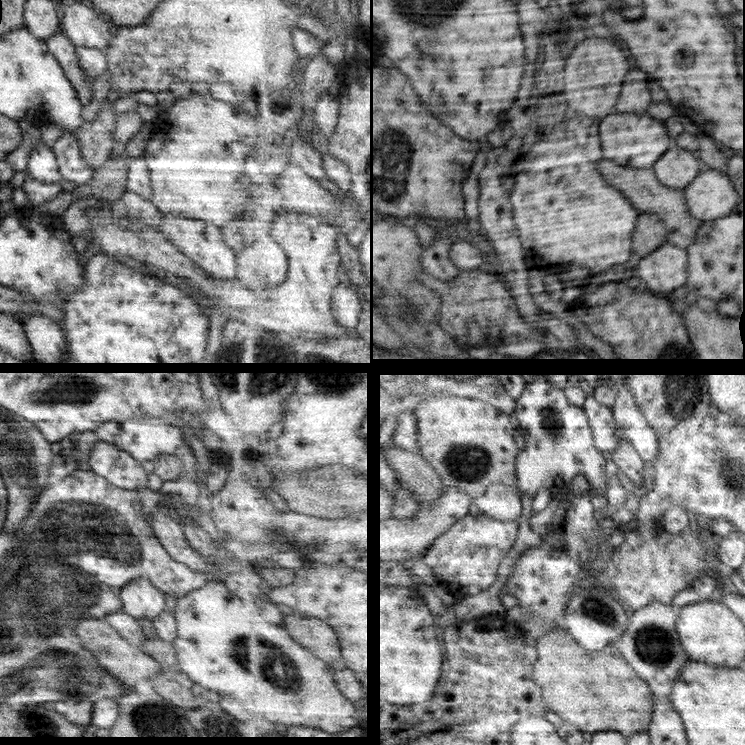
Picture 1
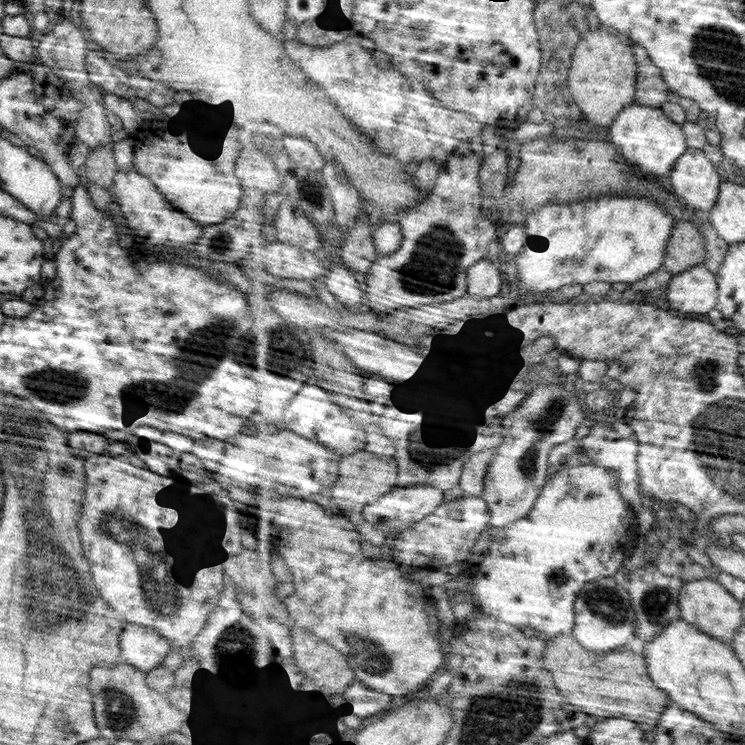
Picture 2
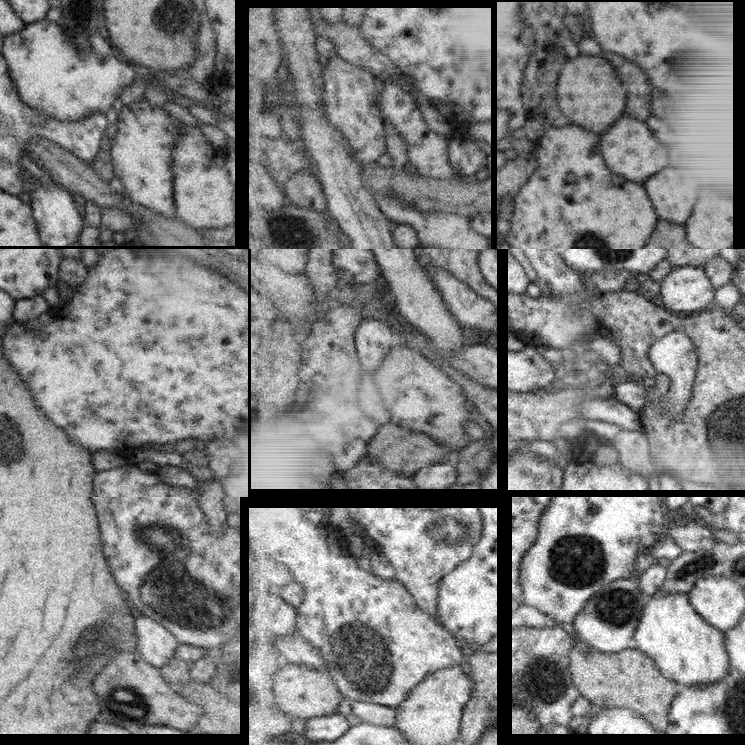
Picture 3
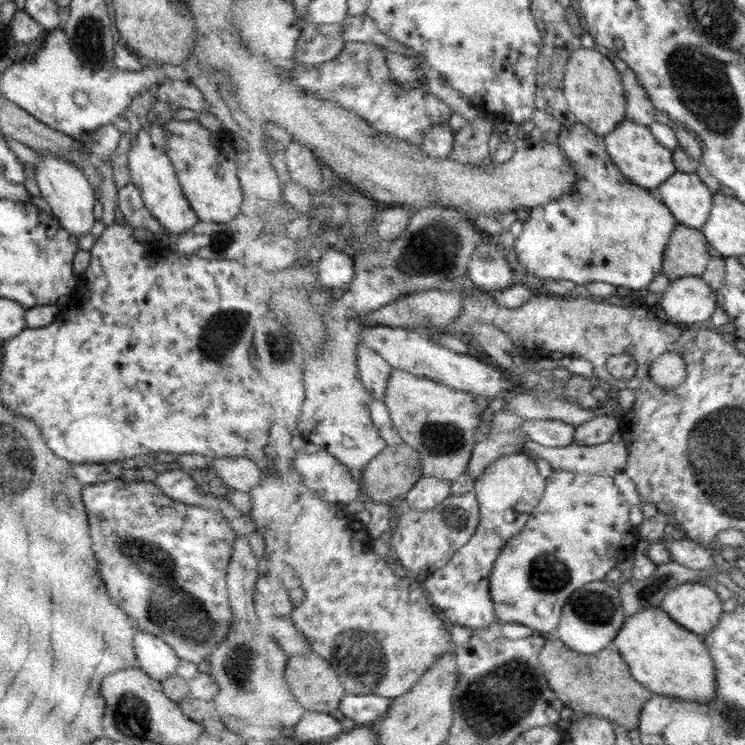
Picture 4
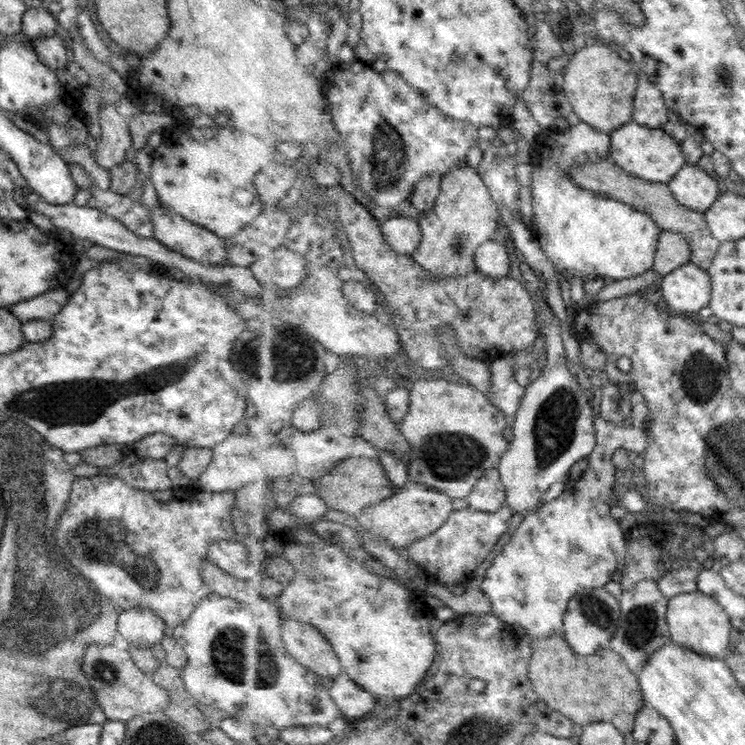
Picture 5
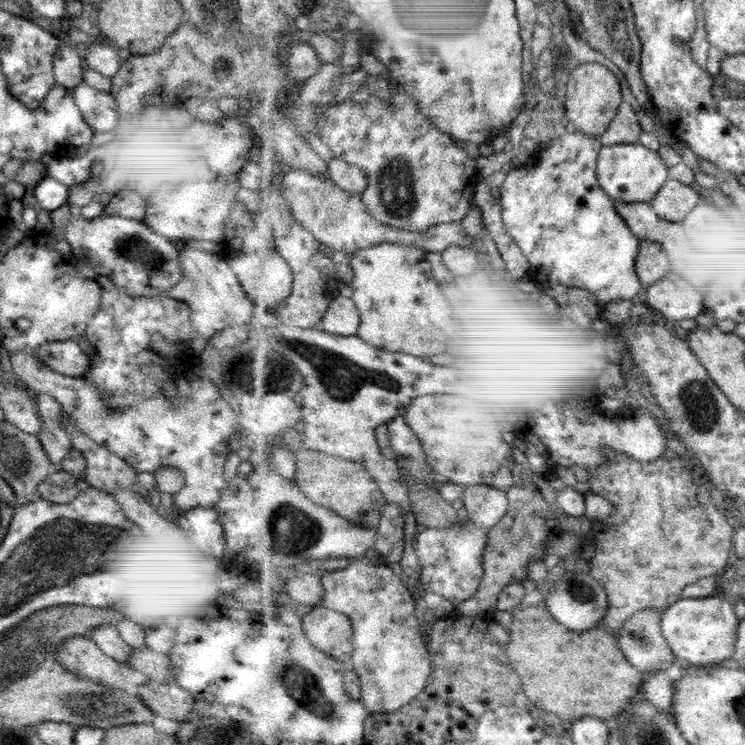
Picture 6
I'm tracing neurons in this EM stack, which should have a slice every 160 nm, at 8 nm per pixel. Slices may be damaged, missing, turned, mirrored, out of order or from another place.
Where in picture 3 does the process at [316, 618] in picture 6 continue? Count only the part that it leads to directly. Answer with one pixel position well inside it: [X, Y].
[303, 694]

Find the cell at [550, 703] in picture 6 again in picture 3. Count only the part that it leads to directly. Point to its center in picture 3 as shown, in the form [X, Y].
[631, 680]

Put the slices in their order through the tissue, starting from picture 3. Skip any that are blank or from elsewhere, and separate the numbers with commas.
3, 4, 2, 5, 1, 6

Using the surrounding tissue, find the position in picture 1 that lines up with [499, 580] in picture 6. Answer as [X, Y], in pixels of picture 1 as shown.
[515, 591]

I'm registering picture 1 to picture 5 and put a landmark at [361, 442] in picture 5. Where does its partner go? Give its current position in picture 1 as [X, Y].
[340, 446]

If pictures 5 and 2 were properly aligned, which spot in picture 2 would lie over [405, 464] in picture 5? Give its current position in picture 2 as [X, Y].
[397, 464]

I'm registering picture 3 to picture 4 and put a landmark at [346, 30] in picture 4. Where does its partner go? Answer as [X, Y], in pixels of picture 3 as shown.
[337, 49]

